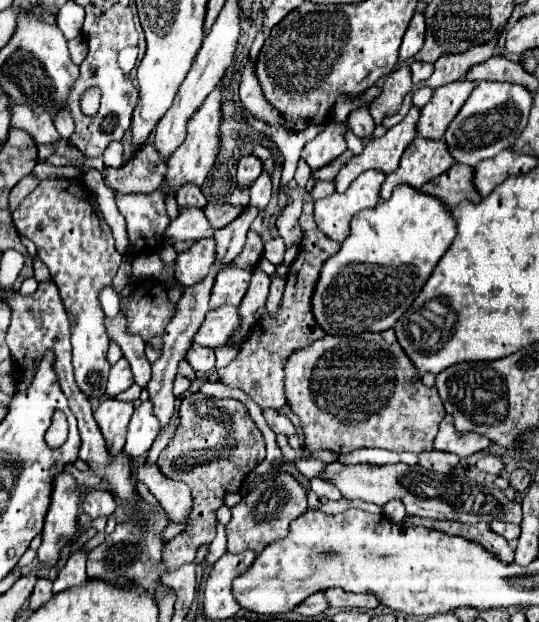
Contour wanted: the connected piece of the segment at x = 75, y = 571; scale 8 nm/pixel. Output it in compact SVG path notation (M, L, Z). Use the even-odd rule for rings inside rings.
M77 548L65 562L65 566L59 570L59 576L53 582L53 594L65 590L65 588L73 588L79 586L87 580L87 572L85 572L85 564L87 564L87 552L83 548Z

